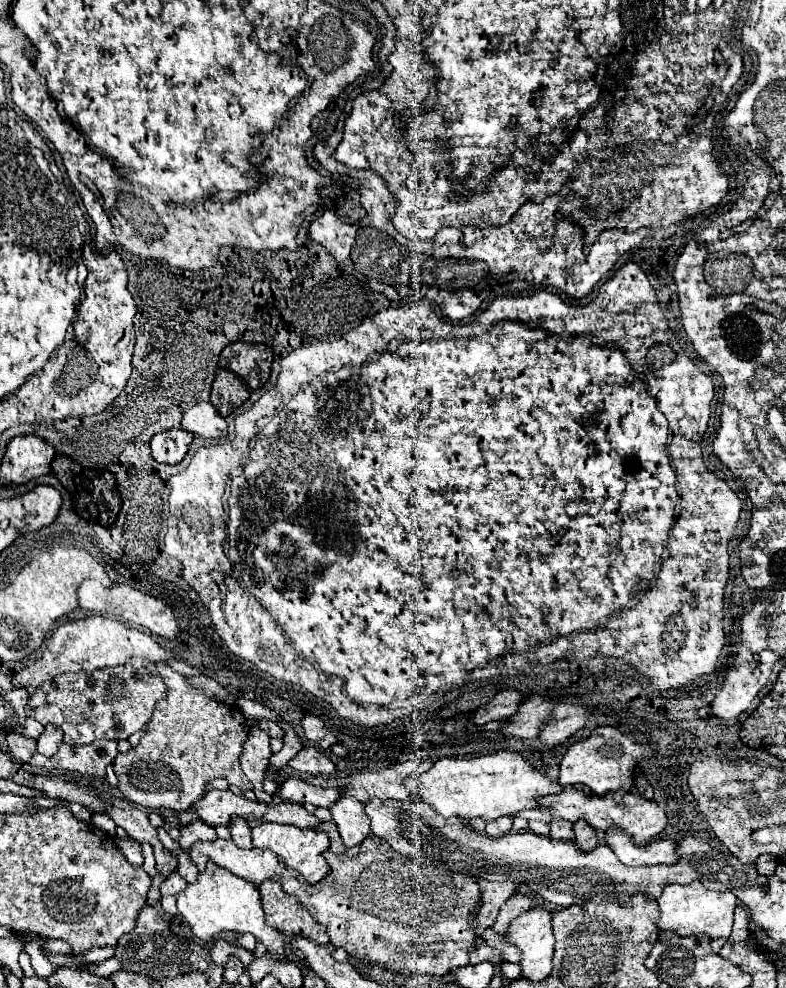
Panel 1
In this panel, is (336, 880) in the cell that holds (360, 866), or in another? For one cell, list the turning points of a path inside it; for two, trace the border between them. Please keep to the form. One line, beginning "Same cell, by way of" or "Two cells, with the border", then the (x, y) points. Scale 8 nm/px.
Same cell, by way of (346, 869)

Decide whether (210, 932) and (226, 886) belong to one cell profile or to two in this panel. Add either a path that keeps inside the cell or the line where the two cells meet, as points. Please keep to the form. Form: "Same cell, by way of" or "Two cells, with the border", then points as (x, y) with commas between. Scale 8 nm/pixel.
Same cell, by way of (212, 929)

